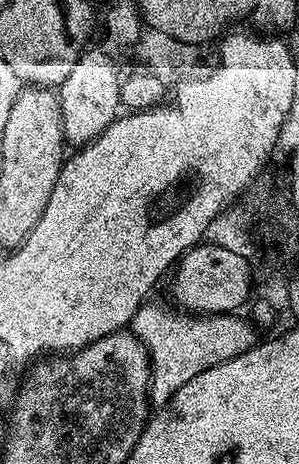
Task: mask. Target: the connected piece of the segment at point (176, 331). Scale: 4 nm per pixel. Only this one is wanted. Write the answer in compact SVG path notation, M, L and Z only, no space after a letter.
M144 303L138 314L134 314L130 331L144 343L152 363L148 399L153 409L159 410L168 404L170 398L174 398L174 394L178 394L178 390L194 378L194 374L202 374L202 370L224 360L233 360L257 343L257 329L247 319L239 320L239 315L184 315L167 312L162 305L152 303Z

